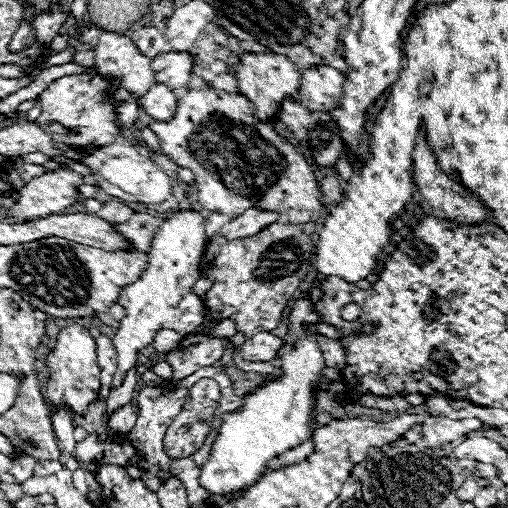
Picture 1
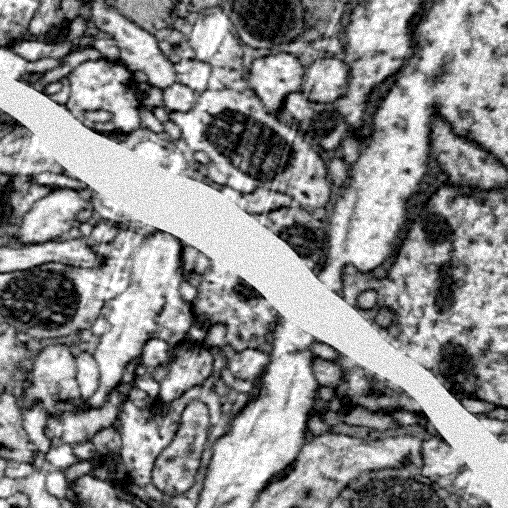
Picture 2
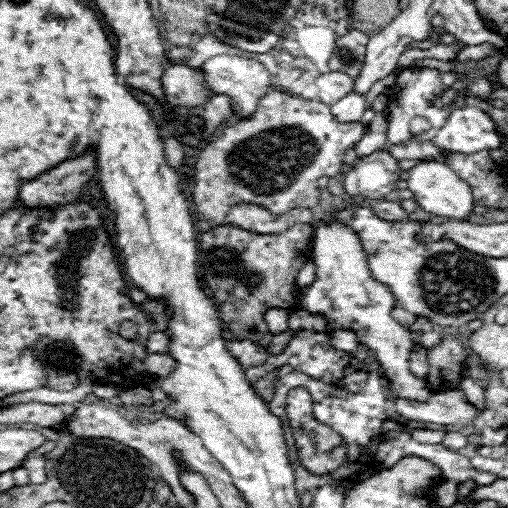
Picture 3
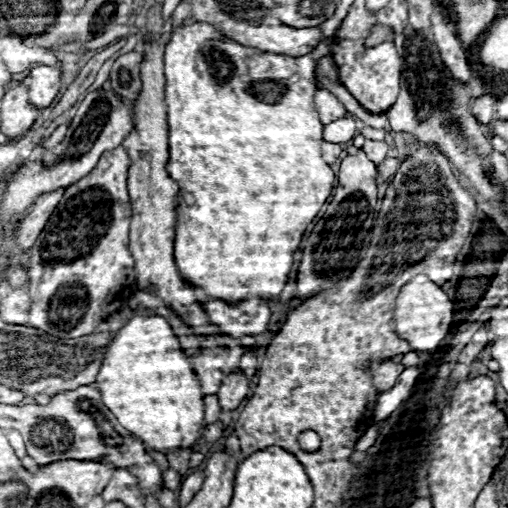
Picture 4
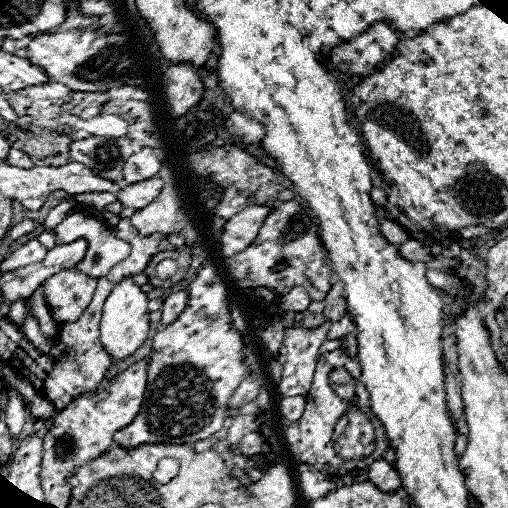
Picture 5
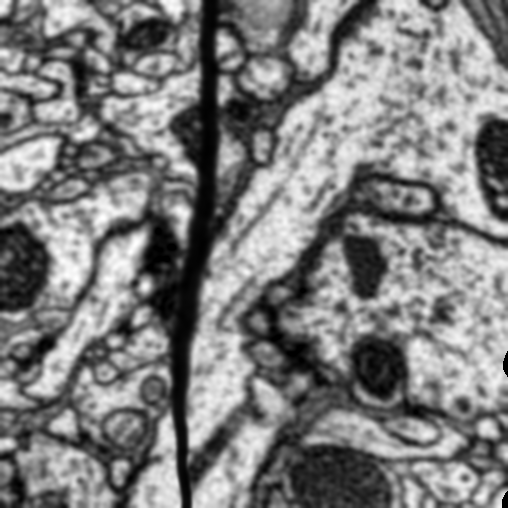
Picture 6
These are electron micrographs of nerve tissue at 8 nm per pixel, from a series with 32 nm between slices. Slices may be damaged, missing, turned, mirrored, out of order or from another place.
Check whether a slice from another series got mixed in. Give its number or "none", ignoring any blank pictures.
4

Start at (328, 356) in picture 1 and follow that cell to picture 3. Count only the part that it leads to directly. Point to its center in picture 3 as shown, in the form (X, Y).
(156, 365)

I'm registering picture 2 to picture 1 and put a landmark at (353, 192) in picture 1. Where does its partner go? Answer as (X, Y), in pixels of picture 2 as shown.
(361, 173)

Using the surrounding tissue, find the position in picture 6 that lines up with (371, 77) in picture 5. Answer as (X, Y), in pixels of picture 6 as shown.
(378, 216)

